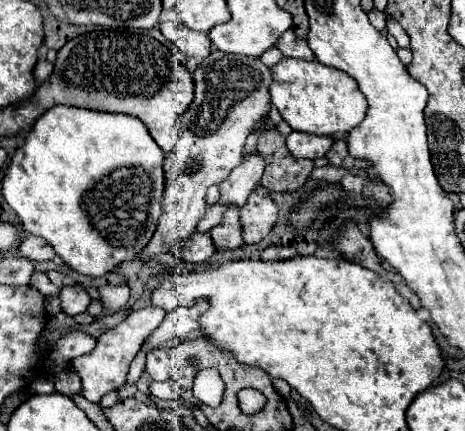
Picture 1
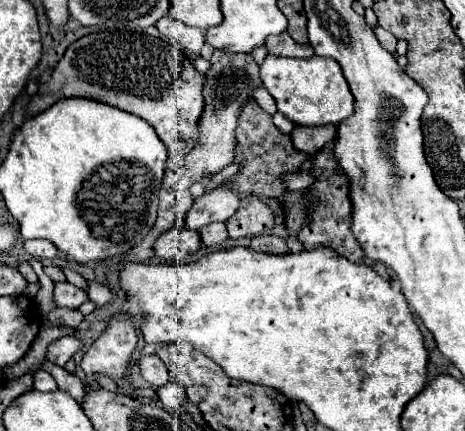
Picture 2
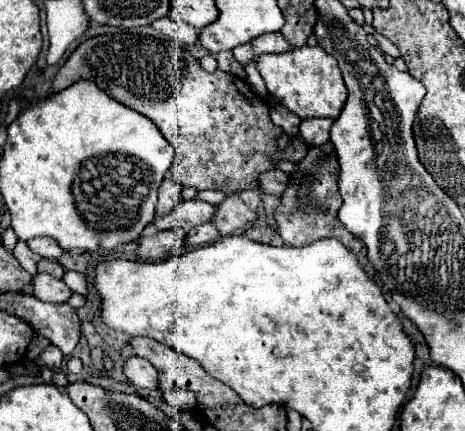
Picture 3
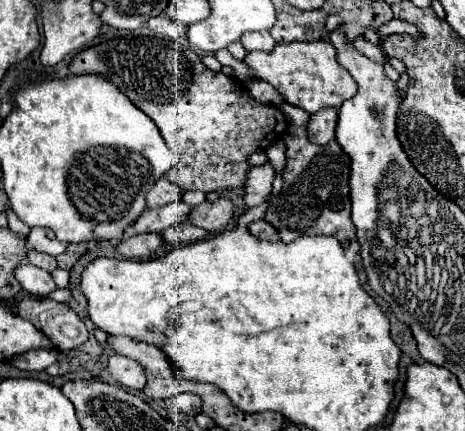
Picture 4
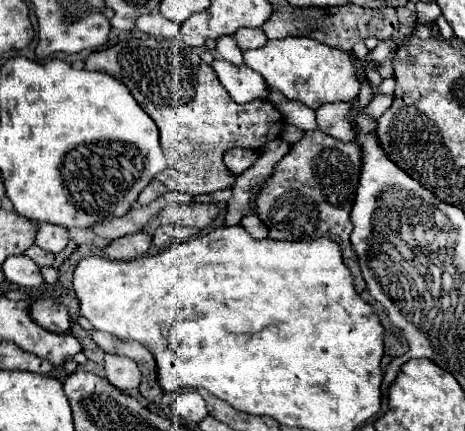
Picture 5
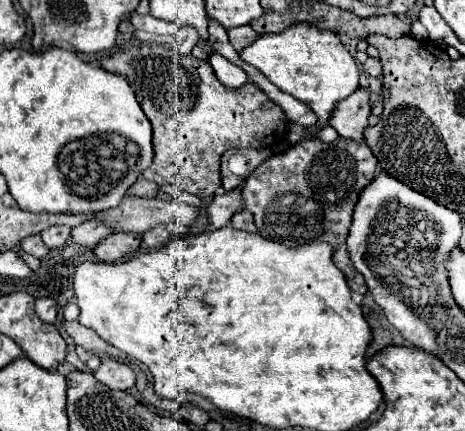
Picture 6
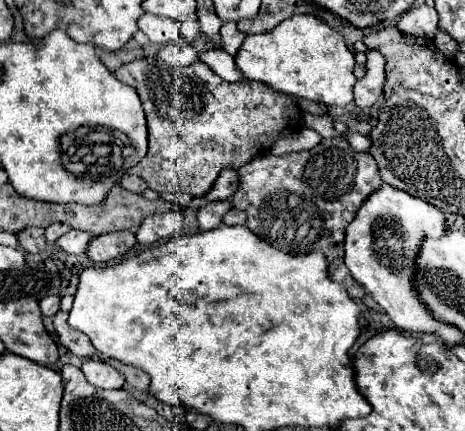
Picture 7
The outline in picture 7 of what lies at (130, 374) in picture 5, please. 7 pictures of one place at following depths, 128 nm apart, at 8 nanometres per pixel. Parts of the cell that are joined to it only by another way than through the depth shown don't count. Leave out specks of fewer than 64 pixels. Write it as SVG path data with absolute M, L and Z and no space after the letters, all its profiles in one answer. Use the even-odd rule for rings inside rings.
M86 360L80 366L80 370L86 376L86 380L98 388L122 388L124 386L124 374L106 362Z

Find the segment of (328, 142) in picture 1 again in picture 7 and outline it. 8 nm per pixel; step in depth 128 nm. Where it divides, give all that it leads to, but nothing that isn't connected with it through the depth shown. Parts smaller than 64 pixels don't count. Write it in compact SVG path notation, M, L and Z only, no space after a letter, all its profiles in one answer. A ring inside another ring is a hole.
M376 50L366 52L366 76L356 82L356 106L370 108L384 92L384 56ZM346 132L346 136L348 136L348 142L350 142L350 146L352 146L354 152L368 152L370 146L372 146L370 138L360 136L358 132Z

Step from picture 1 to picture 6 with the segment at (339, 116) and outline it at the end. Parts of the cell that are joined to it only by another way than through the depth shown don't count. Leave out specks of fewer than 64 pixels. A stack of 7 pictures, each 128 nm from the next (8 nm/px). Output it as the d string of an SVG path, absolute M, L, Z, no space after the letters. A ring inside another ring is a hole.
M308 22L292 24L290 28L284 28L278 34L258 36L250 46L240 52L240 58L246 64L258 68L282 92L308 104L314 114L318 114L320 124L312 126L312 132L306 132L304 140L316 138L314 132L322 130L330 122L336 104L348 98L358 88L358 66L340 42L338 34L322 30Z

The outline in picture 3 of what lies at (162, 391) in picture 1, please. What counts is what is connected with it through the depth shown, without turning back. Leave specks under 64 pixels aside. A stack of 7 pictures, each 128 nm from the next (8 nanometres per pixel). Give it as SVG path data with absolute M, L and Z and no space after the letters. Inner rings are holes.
M172 390L164 392L164 400L174 406L176 410L194 410L196 408L196 396L188 390Z

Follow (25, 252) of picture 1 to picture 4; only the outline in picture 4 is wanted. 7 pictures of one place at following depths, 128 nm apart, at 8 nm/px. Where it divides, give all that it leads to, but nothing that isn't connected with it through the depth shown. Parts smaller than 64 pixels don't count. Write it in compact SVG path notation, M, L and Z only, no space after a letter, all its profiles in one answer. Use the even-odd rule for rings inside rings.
M32 228L28 234L28 246L50 256L58 256L66 250L66 246L56 238L50 228Z

